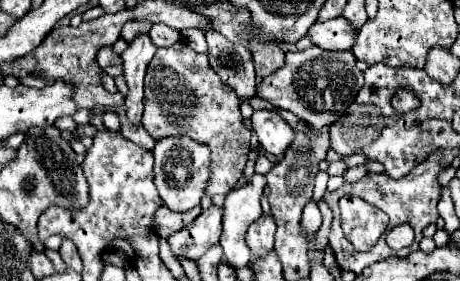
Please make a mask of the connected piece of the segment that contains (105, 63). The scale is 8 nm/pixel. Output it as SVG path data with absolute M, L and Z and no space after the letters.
M104 47L96 55L98 65L108 73L108 75L124 75L124 65L122 65L122 55L114 53L112 47Z

